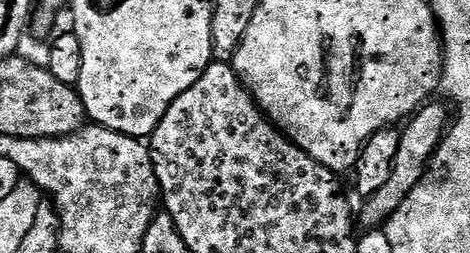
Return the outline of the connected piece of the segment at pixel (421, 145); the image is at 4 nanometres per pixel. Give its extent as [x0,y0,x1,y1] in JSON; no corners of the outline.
[359,100,451,230]

